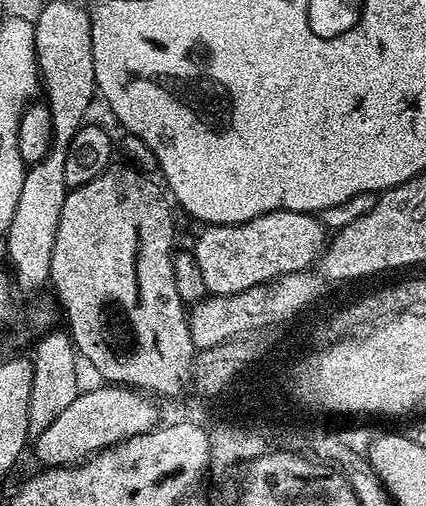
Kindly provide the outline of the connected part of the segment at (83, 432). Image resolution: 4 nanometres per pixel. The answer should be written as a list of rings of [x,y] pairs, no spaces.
[[[102,385],[95,391],[83,390],[68,409],[40,434],[32,443],[32,451],[43,468],[69,467],[77,465],[98,454],[99,451],[123,443],[137,435],[147,435],[159,426],[158,411],[154,408],[155,400],[147,397],[141,390],[125,385]]]

